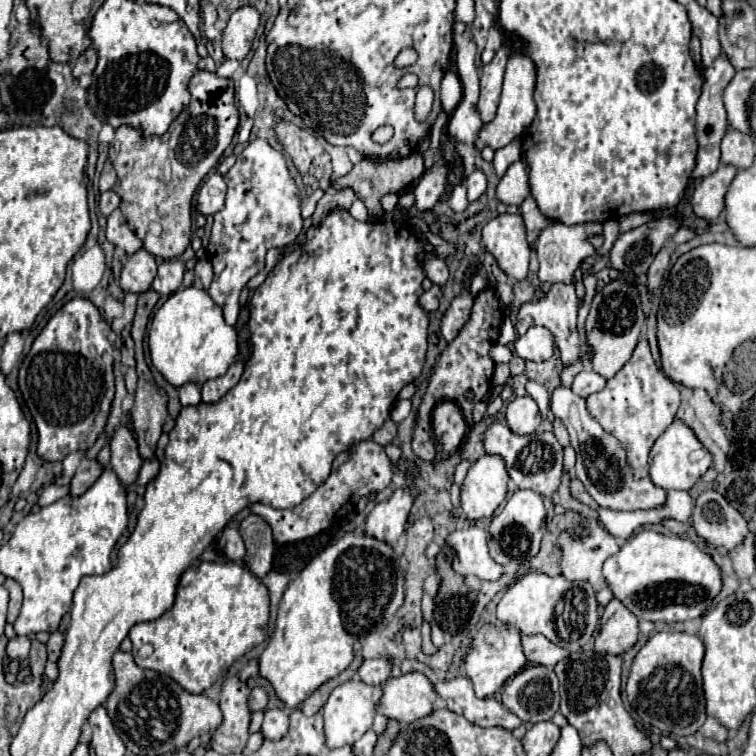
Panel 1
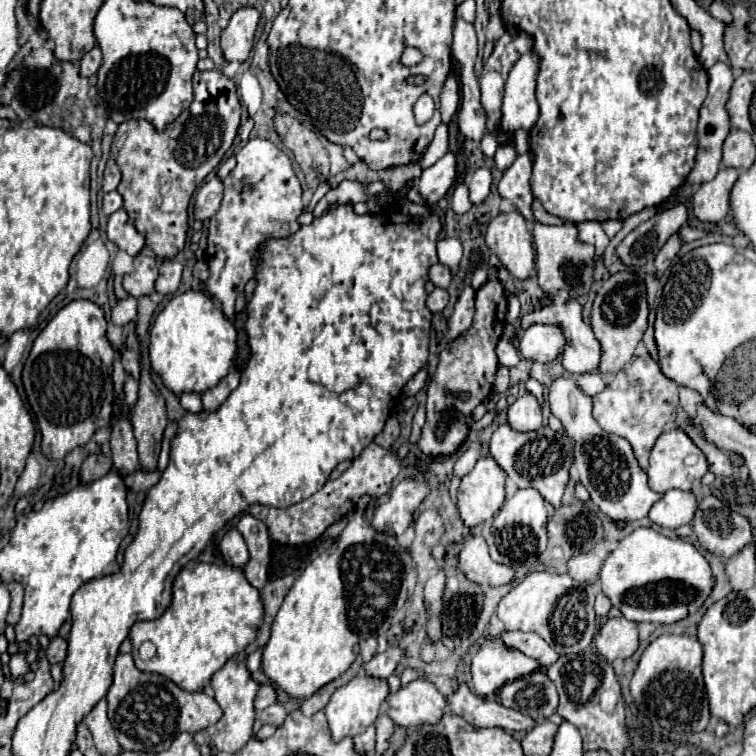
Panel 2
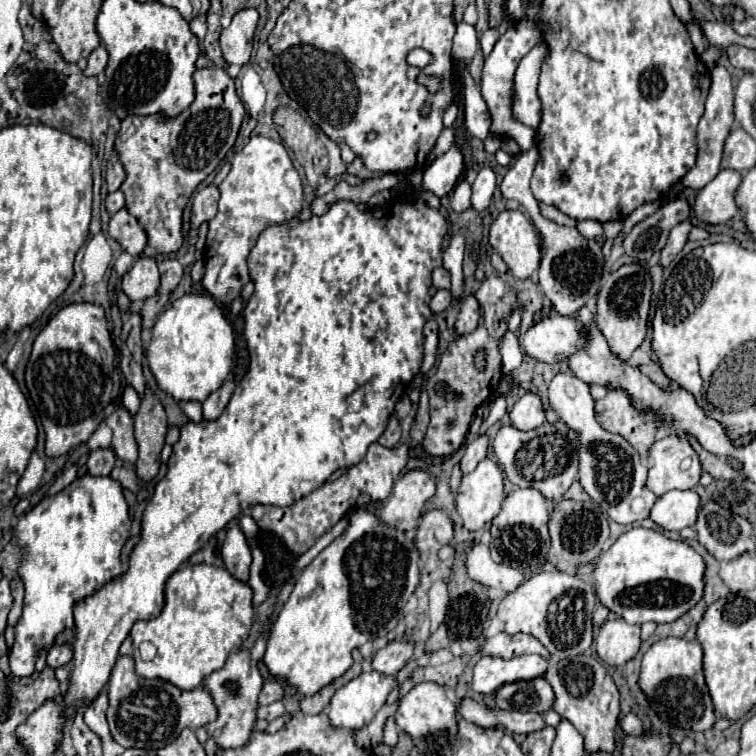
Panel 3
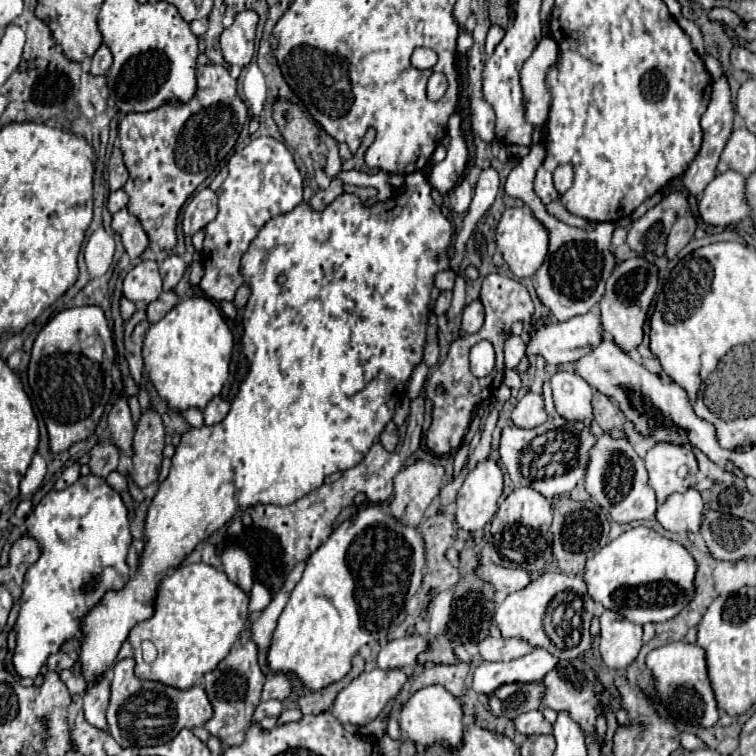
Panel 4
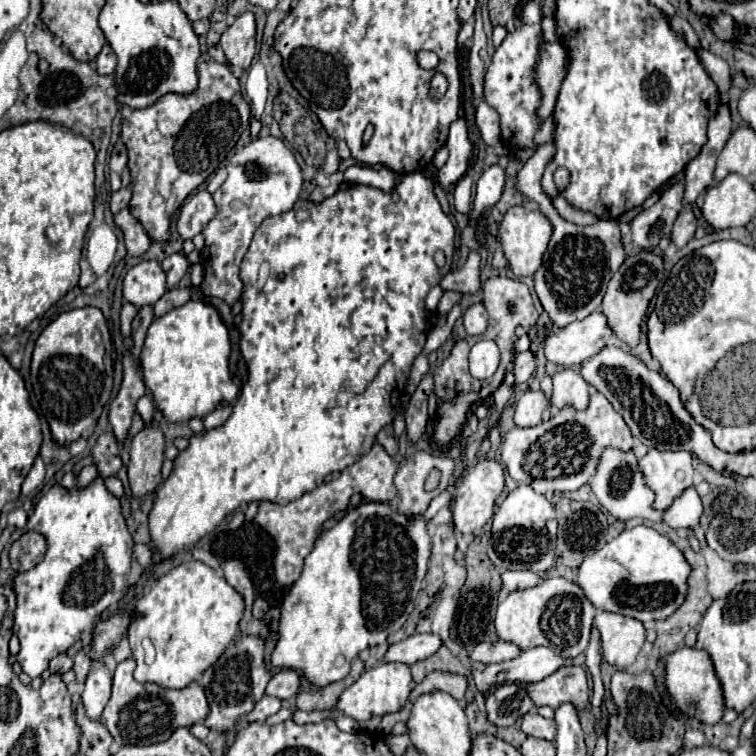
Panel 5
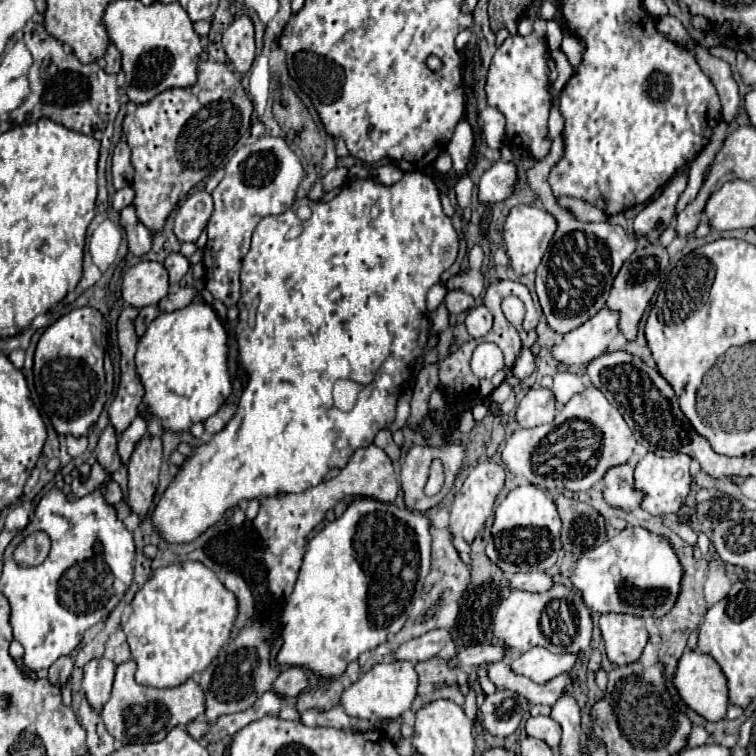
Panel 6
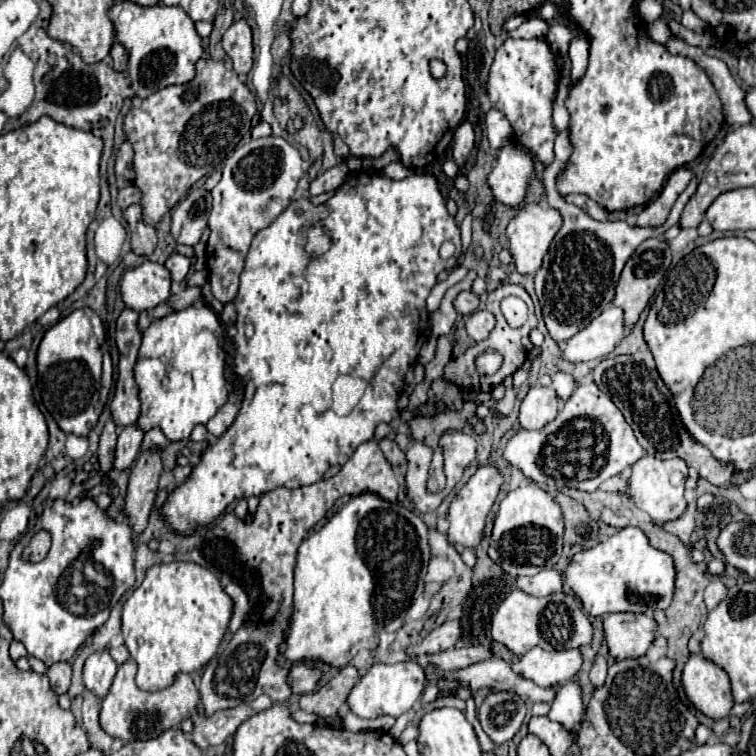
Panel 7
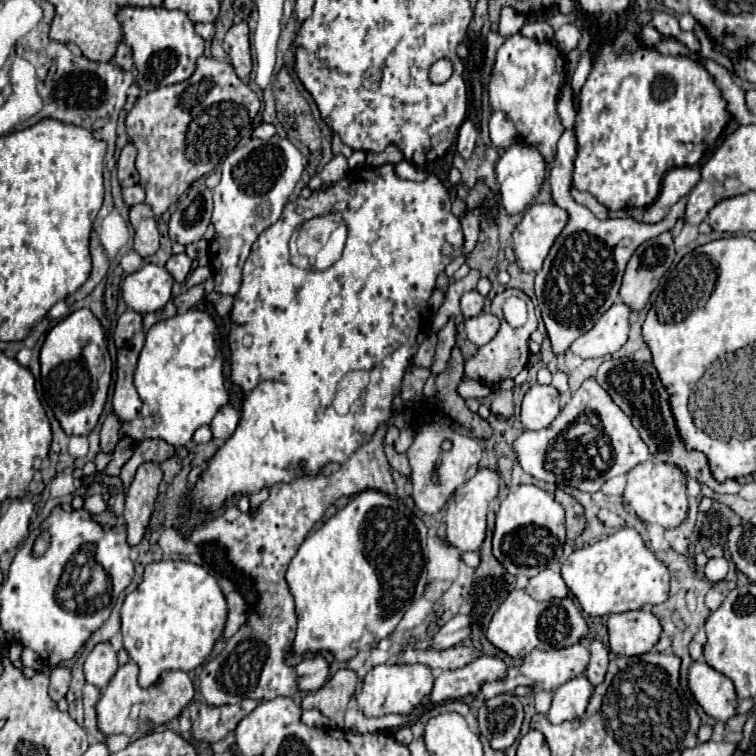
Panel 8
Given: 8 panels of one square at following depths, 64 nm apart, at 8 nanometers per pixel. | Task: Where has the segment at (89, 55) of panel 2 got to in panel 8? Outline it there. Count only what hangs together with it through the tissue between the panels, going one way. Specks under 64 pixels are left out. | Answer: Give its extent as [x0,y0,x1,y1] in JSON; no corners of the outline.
[114,42,132,70]

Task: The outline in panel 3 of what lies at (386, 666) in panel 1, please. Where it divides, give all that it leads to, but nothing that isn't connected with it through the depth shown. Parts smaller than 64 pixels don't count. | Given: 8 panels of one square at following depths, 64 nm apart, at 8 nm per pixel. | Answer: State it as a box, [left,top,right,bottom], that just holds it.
[372,642,414,676]

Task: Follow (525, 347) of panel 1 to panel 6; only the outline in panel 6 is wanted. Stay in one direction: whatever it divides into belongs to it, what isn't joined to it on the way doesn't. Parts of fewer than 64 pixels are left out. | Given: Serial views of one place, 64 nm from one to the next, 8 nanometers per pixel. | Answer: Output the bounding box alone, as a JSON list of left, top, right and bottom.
[550,308,618,366]

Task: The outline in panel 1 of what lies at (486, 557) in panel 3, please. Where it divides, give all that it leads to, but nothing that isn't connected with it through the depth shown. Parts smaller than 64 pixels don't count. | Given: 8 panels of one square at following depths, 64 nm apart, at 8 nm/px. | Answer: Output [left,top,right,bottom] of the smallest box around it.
[446,526,504,580]

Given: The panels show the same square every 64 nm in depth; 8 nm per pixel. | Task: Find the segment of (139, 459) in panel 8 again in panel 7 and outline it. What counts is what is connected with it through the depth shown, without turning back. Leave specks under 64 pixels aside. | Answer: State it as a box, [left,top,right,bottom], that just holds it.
[142,428,168,450]

